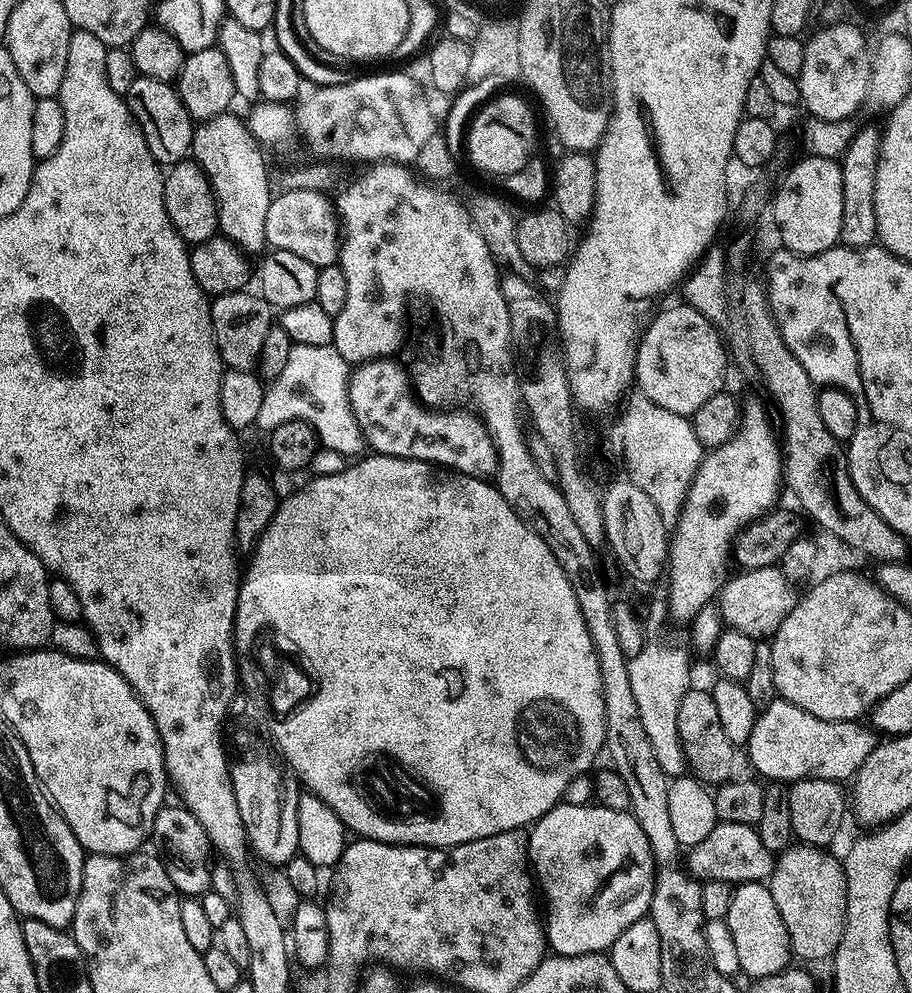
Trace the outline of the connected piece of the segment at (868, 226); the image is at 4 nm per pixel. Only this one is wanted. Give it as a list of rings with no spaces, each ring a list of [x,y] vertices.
[[[868,124],[865,128],[857,127],[852,133],[852,141],[848,144],[844,155],[839,157],[842,170],[842,230],[840,244],[845,248],[866,248],[877,243],[876,211],[874,210],[874,182],[880,157],[879,127]]]

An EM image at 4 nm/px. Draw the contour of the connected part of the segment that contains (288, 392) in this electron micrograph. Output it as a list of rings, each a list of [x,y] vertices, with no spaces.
[[[293,344],[290,359],[282,369],[282,374],[278,374],[278,378],[267,385],[255,427],[271,430],[286,422],[301,420],[316,432],[317,441],[323,447],[325,444],[330,451],[337,452],[340,456],[359,457],[365,451],[366,441],[348,397],[349,375],[350,365],[331,344]]]

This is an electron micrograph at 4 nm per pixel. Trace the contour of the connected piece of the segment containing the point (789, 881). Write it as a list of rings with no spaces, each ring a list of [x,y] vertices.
[[[809,845],[790,846],[777,857],[774,871],[768,879],[771,897],[777,903],[792,953],[797,959],[826,960],[834,956],[845,926],[846,880],[843,863],[824,852],[827,851]]]

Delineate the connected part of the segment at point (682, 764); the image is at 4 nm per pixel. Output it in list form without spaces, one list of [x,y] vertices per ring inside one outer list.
[[[665,587],[656,589],[652,594],[652,600],[648,606],[648,618],[644,620],[644,642],[642,650],[628,661],[628,673],[630,674],[630,690],[633,691],[634,700],[638,705],[639,718],[642,727],[646,728],[648,741],[654,746],[655,757],[658,758],[659,766],[670,778],[675,778],[685,773],[687,764],[681,740],[678,738],[678,707],[682,698],[685,697],[692,686],[690,681],[690,648],[687,637],[677,637],[664,627],[664,622],[669,621],[670,611],[668,608],[668,592]]]

